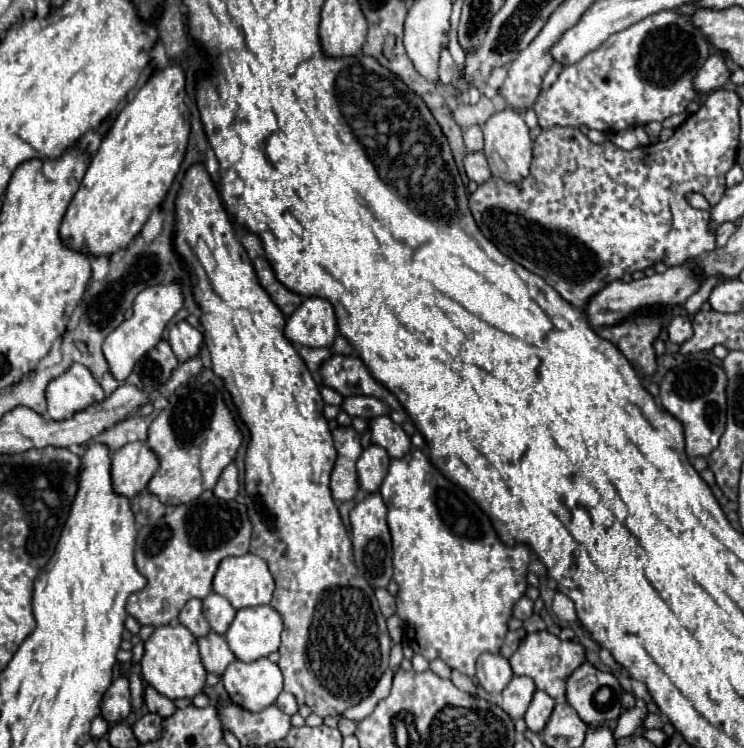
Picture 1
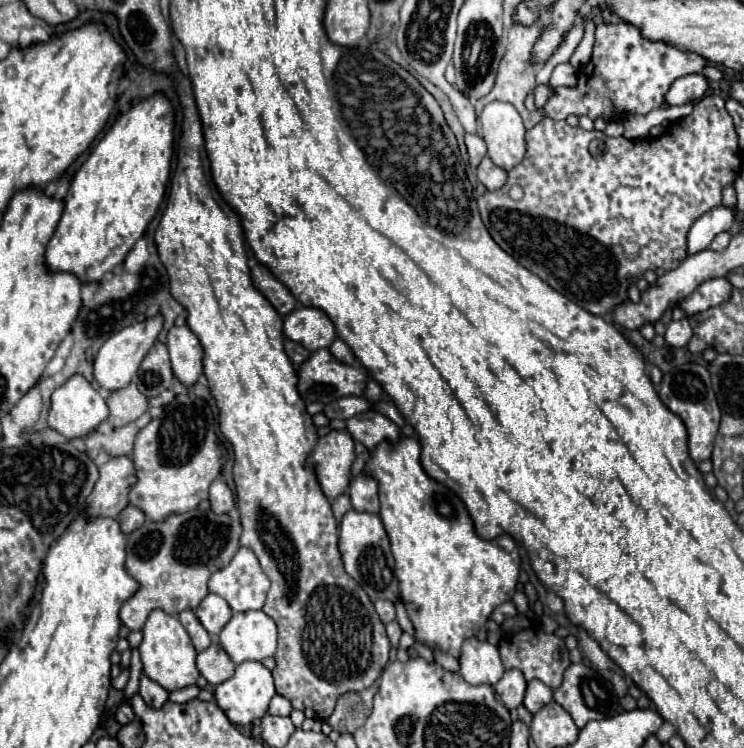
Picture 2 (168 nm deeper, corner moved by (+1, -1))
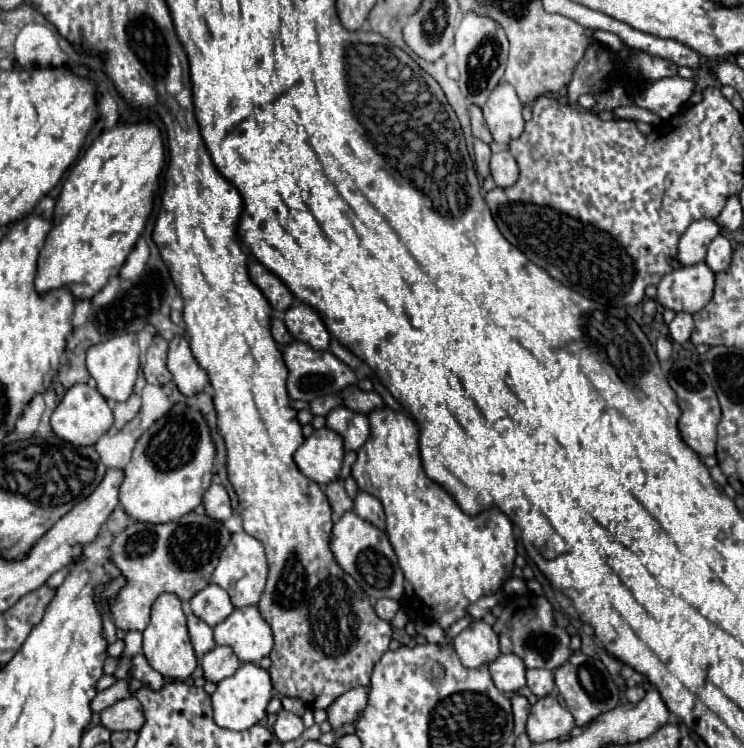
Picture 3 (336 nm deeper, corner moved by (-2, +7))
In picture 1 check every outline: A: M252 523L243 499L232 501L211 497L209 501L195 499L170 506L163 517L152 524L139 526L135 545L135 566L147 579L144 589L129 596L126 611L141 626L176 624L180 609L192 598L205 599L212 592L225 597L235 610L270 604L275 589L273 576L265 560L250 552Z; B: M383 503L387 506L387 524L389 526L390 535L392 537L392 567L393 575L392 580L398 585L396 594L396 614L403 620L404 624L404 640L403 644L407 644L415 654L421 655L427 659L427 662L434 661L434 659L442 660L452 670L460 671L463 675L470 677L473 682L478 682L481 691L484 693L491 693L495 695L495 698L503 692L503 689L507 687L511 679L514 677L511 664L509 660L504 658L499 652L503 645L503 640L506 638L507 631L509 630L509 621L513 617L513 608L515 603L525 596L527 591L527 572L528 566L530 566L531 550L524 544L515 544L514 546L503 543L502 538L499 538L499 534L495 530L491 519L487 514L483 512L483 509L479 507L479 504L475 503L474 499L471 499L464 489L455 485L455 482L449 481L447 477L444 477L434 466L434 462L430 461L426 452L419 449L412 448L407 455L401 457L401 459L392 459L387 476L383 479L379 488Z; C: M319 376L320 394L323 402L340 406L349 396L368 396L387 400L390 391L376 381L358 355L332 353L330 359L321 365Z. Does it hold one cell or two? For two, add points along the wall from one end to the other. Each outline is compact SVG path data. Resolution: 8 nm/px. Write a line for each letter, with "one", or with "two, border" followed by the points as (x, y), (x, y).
A: two, border (249, 552), (227, 556), (218, 565), (212, 578), (212, 591)
B: two, border (499, 654), (484, 652), (477, 659), (475, 676), (478, 681)
C: two, border (320, 385), (330, 386), (344, 397)

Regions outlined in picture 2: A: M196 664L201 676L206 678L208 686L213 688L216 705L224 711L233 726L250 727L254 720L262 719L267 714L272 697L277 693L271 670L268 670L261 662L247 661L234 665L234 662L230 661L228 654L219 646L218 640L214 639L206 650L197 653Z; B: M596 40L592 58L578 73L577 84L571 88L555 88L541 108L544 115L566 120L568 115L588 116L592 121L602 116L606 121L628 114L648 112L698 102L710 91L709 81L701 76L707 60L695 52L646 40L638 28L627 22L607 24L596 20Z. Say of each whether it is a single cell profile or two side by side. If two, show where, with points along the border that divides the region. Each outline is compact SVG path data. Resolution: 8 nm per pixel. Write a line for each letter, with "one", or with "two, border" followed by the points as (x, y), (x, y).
A: two, border (235, 665), (233, 673), (213, 688)
B: two, border (700, 73), (687, 73), (678, 77), (663, 95), (663, 101), (667, 105)

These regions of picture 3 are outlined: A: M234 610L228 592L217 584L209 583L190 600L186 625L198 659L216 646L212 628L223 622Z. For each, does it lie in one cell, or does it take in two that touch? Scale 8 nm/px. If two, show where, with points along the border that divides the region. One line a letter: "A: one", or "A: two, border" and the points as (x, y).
A: two, border (188, 610), (200, 617), (211, 629)

